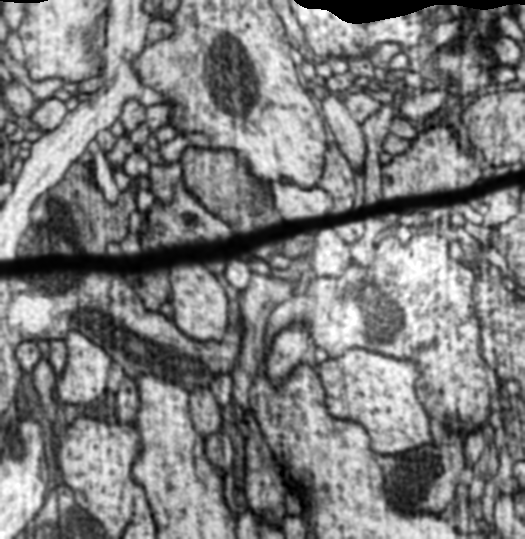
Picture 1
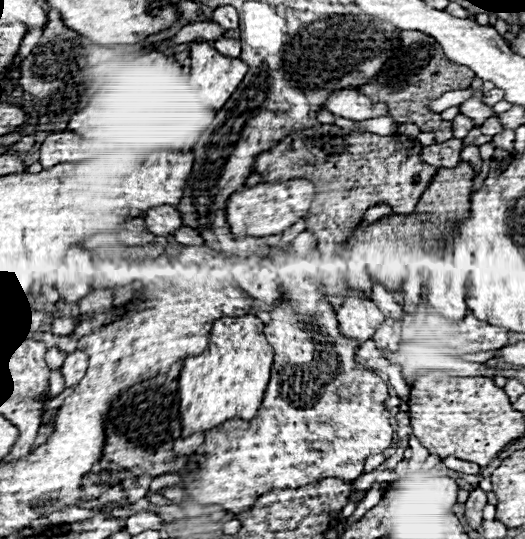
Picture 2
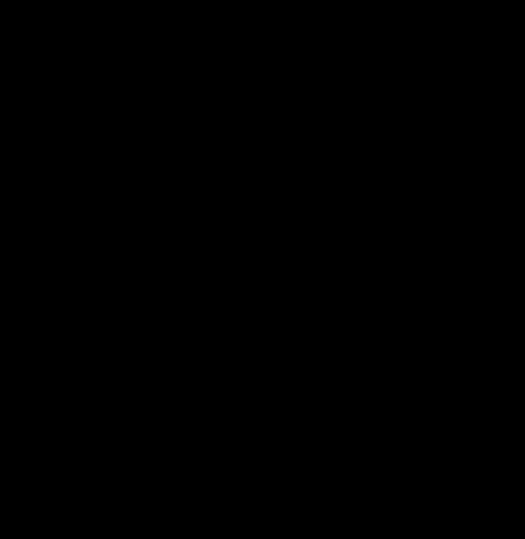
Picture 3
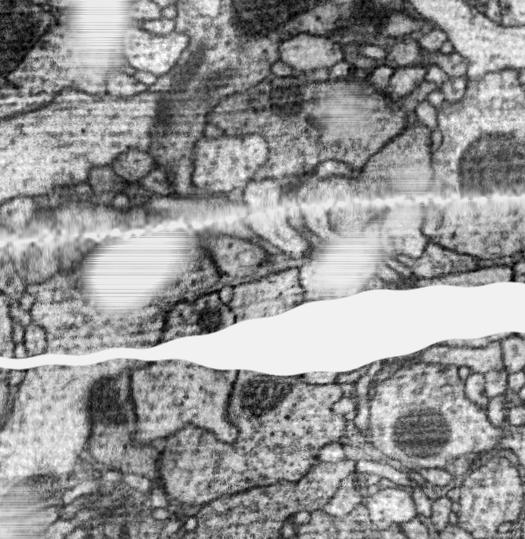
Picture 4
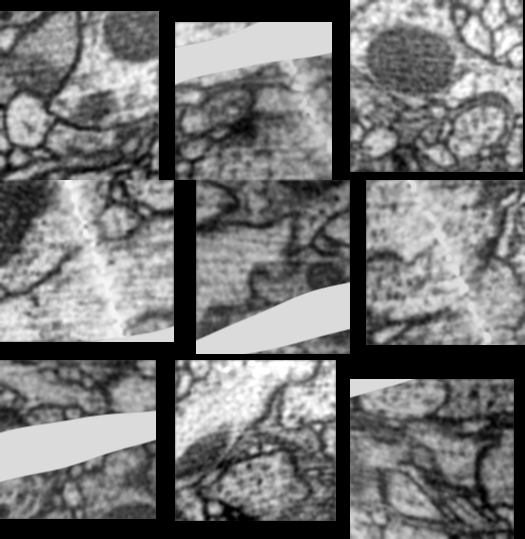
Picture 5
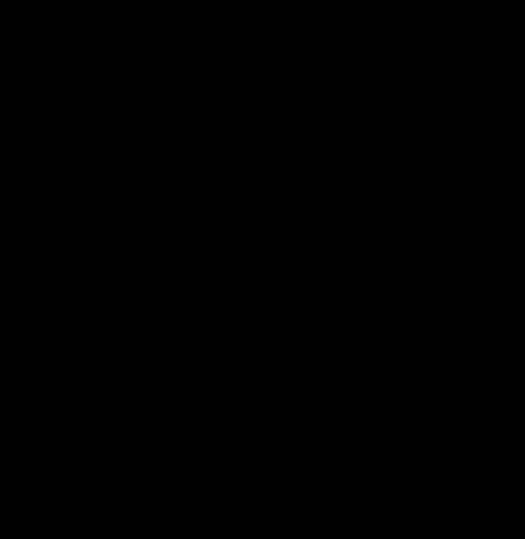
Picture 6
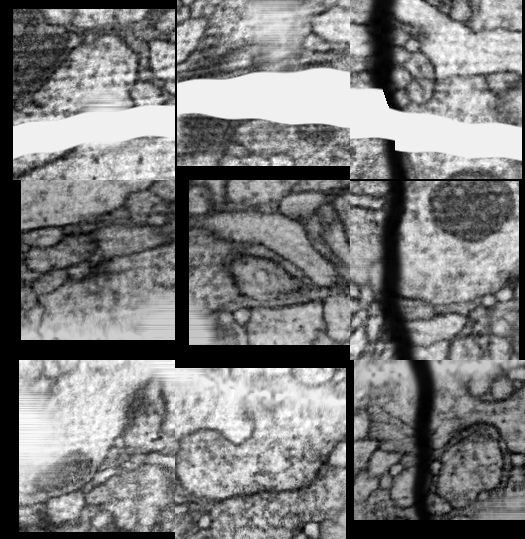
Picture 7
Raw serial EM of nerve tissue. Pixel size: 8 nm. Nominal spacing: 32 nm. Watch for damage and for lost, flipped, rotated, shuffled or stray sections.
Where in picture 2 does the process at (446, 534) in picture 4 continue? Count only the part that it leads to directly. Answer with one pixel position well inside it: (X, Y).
(493, 530)

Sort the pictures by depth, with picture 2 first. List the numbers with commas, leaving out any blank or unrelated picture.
2, 1, 4, 7, 5

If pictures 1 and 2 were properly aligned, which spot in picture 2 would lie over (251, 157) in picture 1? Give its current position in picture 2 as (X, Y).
(471, 239)

